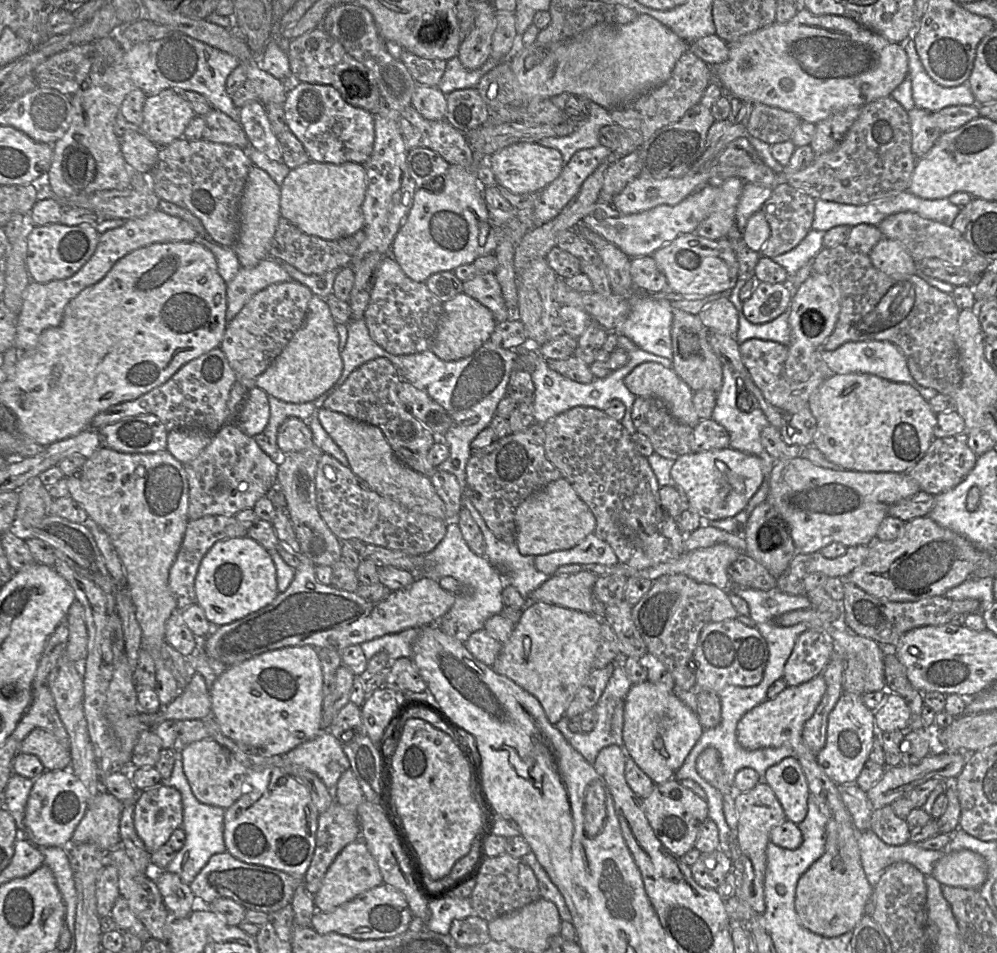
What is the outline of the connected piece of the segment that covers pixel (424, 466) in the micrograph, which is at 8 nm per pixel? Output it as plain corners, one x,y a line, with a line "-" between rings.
378,357
356,368
325,400
323,406
380,428
396,457
409,468
431,479
437,468
429,463
427,455
434,443
440,439
400,401
397,386
401,380
392,363
386,358

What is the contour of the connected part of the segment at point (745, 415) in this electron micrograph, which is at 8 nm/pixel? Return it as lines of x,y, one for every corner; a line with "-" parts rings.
722,365
723,380
720,391
717,394
716,405
713,409
711,419
722,425
728,432
729,447
741,452
757,456
761,460
763,481
757,492
752,496
743,511
746,511
747,518
754,508
767,500
769,493
769,480
772,468
776,460
765,450
761,442
761,431
769,425
769,422
760,408
751,412
741,411
737,406
737,396
739,394
739,375
727,365

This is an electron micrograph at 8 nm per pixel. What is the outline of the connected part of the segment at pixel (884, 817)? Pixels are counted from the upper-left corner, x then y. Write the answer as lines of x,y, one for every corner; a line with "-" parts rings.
887,805
873,810
870,829
889,845
903,845
909,841
911,828

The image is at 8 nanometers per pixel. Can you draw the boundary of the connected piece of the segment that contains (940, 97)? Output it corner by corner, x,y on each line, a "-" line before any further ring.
913,38
904,43
909,59
909,76
916,107
931,113
948,106
976,105
976,99
968,83
945,87
935,82
924,69

